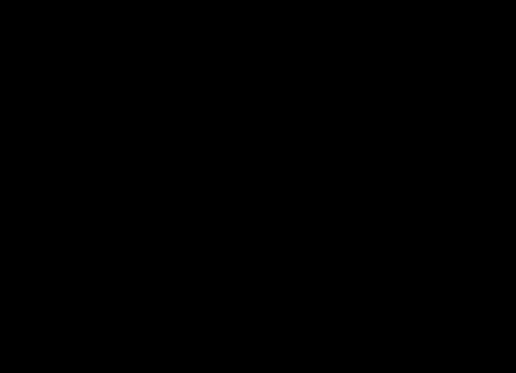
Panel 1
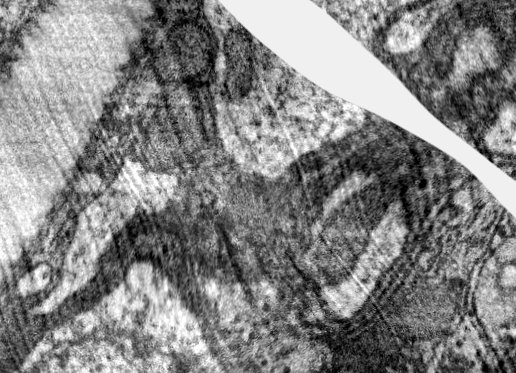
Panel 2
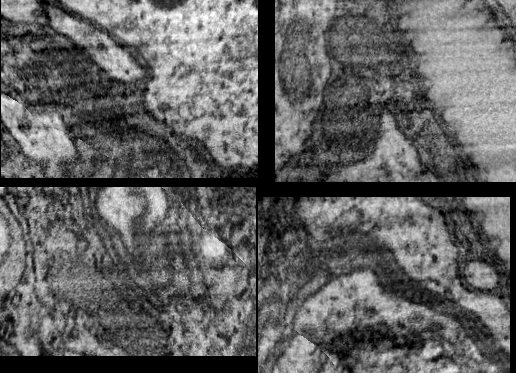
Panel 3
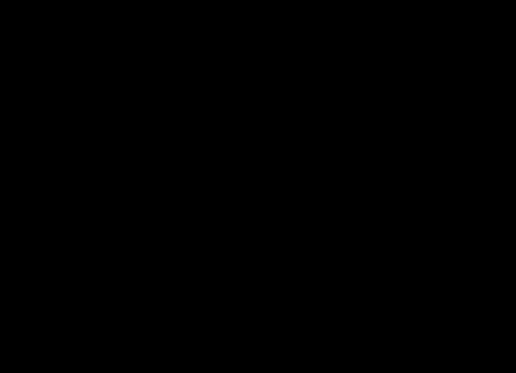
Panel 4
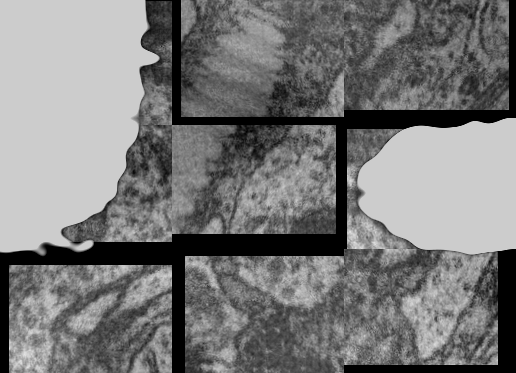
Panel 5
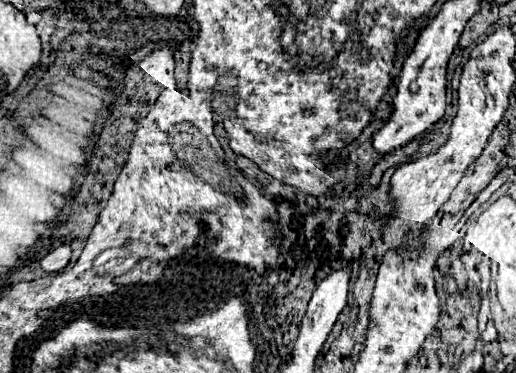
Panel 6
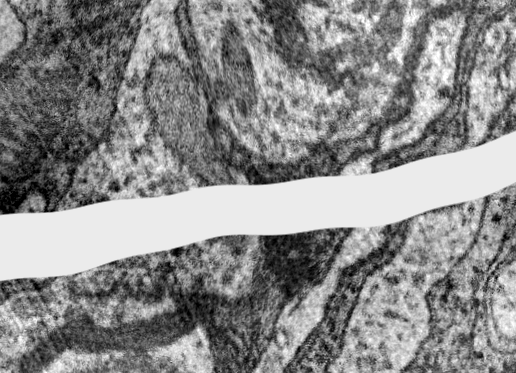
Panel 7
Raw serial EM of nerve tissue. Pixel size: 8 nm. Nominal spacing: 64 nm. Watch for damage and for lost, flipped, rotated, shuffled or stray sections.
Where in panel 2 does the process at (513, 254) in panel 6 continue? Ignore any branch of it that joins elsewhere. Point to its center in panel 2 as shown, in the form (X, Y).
(510, 278)

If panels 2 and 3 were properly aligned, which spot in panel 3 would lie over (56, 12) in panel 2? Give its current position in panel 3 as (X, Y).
(474, 6)

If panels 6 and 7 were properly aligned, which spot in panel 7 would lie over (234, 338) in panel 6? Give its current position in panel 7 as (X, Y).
(200, 354)

